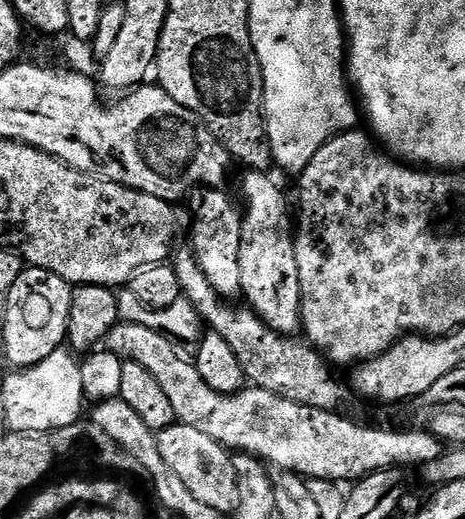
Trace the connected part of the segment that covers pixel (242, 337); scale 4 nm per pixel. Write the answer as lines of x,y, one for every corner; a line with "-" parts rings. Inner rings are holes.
176,252
173,257
183,297
189,303
193,303
204,326
210,332
221,335
225,343
229,343
233,355
237,355
237,363
241,363
244,378
254,388
273,391
273,395
281,395
305,407
317,407
321,411
337,413
346,410
347,400
353,397
352,390
344,382
343,386
331,374
332,366
318,349
306,340
295,341
299,339
273,331
255,314
254,309
242,304
235,305
239,303
232,303
223,298
213,289
209,279
205,279
205,271
201,271
194,252
186,252

